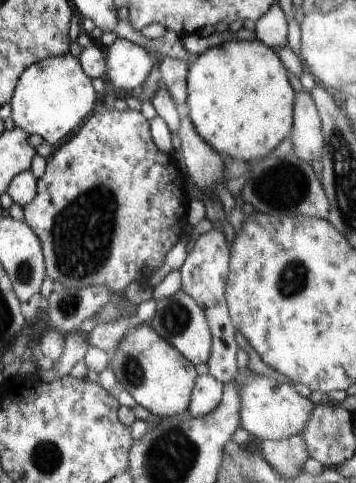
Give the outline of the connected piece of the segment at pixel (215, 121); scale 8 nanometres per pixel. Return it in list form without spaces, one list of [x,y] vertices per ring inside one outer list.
[[[226,41],[189,65],[187,108],[196,132],[212,150],[250,162],[268,154],[289,137],[295,91],[278,55],[260,41]]]

